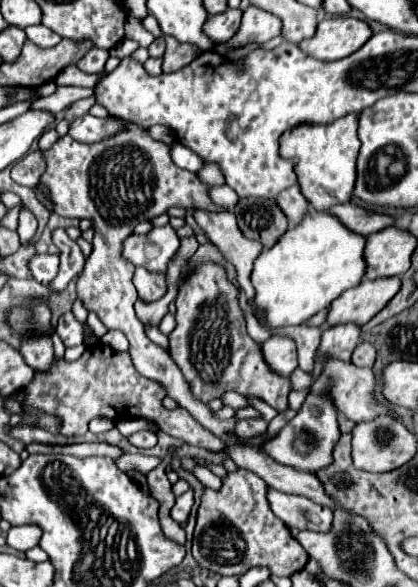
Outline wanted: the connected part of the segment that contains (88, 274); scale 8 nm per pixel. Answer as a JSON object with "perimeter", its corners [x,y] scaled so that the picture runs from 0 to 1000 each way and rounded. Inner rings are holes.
{"perimeter":[[[309,208],[309,221],[299,221],[299,228],[270,228],[270,235],[251,235],[251,242],[232,242],[232,245],[227,242],[199,245],[175,239],[170,232],[151,232],[122,256],[103,259],[103,269],[112,276],[112,290],[98,300],[98,310],[122,327],[122,337],[132,344],[132,361],[160,371],[208,371],[227,395],[218,412],[222,429],[203,446],[199,463],[184,470],[184,508],[199,514],[199,521],[213,532],[227,532],[232,542],[256,559],[289,562],[304,572],[313,586],[309,600],[318,606],[318,620],[328,634],[366,651],[380,651],[395,661],[400,675],[414,678],[433,695],[443,695],[467,712],[467,719],[490,726],[505,739],[519,739],[519,746],[538,753],[538,773],[572,797],[610,804],[648,831],[663,831],[687,842],[734,845],[768,862],[787,862],[792,869],[811,865],[778,842],[768,821],[758,821],[758,811],[730,807],[720,801],[701,801],[696,794],[672,794],[667,787],[653,787],[653,780],[634,780],[634,773],[624,773],[620,756],[586,756],[557,736],[567,712],[553,716],[514,712],[500,692],[462,675],[447,647],[438,644],[428,624],[404,610],[400,596],[366,586],[347,572],[342,549],[333,549],[333,542],[323,538],[318,518],[328,511],[328,494],[313,480],[323,453],[313,446],[299,446],[289,433],[294,409],[318,399],[318,388],[333,378],[366,375],[371,368],[400,361],[409,351],[433,351],[443,358],[471,351],[481,358],[533,361],[538,354],[524,354],[505,344],[500,317],[486,313],[471,303],[471,296],[423,286],[409,273],[409,249],[366,239],[352,218],[337,218],[318,208]],[[266,307],[270,307],[270,337],[261,337]]]}

